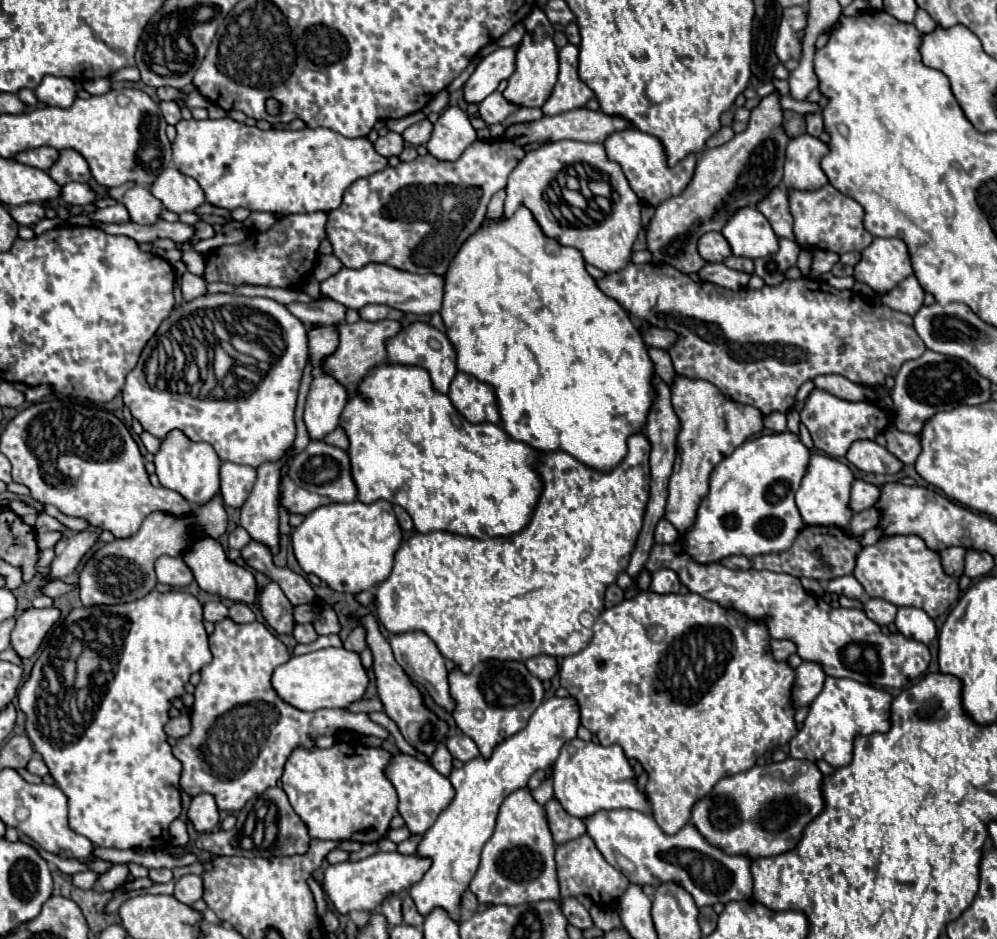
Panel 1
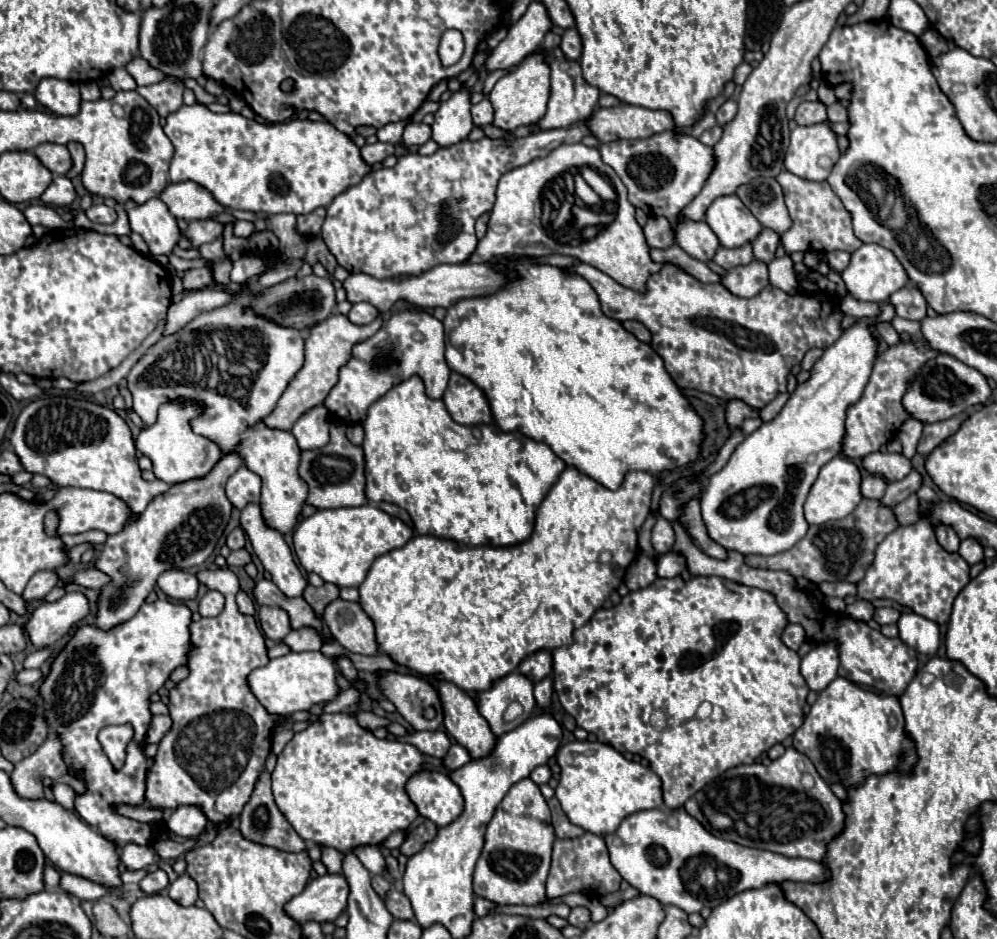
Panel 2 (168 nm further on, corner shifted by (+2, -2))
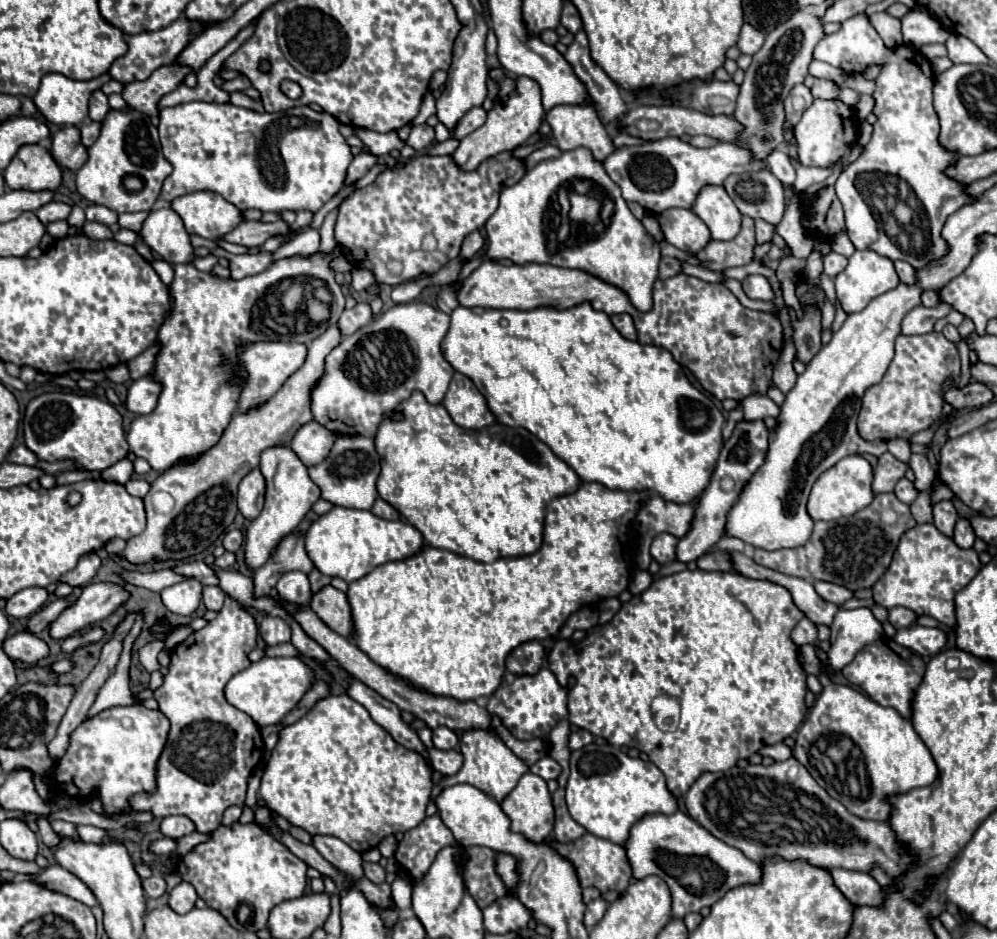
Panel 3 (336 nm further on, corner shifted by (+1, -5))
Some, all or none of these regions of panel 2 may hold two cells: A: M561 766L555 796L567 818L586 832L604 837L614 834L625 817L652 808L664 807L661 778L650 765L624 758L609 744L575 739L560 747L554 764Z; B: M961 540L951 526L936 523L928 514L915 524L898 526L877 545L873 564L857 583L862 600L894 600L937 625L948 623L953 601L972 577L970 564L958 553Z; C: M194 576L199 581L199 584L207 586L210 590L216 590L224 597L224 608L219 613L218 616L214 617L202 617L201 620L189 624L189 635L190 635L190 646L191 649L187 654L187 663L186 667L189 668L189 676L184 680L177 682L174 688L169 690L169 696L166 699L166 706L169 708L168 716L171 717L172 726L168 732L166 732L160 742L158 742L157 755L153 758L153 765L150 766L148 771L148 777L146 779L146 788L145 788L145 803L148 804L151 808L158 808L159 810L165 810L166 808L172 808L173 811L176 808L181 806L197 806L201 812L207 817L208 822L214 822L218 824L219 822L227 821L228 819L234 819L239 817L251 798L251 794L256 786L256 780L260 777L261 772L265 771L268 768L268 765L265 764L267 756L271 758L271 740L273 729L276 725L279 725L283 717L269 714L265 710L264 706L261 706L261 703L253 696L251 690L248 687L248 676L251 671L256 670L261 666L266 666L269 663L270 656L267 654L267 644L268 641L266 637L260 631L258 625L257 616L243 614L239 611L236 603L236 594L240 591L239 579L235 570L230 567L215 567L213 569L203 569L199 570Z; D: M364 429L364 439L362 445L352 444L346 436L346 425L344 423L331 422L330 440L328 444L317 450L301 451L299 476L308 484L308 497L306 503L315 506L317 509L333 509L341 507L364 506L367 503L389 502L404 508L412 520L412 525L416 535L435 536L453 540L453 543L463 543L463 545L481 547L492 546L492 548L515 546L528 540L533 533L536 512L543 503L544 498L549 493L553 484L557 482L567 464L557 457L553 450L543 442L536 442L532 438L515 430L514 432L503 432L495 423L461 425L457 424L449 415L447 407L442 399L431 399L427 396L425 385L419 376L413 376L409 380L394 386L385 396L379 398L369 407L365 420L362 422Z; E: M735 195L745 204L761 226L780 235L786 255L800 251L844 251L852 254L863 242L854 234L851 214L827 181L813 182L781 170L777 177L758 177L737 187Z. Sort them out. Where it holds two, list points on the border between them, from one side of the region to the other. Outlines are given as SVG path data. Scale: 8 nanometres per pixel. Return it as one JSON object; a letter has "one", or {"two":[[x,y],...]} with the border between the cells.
{"A":"one","B":{"two":[[935,522],[933,524],[933,531],[936,540],[949,552],[957,552]]},"C":"one","D":{"two":[[362,445],[361,449],[365,461],[364,492],[369,501]]},"E":{"two":[[776,177],[791,220],[790,226],[780,235]]}}

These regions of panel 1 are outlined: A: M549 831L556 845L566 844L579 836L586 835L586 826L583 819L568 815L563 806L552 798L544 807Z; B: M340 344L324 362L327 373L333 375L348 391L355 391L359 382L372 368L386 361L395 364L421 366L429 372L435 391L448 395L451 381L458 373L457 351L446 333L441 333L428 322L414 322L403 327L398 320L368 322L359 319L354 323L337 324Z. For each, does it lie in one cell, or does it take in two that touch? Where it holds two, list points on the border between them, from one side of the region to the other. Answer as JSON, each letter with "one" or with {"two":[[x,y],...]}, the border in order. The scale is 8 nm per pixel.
{"A":"one","B":{"two":[[403,329],[386,342],[388,360]]}}

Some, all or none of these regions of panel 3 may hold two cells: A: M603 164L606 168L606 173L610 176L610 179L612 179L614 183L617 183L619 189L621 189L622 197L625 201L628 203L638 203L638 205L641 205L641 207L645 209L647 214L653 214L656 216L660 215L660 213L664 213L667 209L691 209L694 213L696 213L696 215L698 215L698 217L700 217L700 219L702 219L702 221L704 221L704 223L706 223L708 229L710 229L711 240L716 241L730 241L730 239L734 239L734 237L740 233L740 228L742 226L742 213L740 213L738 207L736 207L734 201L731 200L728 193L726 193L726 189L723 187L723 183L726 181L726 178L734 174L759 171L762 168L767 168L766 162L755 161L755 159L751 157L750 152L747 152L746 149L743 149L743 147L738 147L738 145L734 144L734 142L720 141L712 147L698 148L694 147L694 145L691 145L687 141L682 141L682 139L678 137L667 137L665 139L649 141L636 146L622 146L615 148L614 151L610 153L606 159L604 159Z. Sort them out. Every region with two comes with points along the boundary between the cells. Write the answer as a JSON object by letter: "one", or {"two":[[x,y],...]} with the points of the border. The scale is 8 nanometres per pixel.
{"A":{"two":[[722,186],[706,185],[695,198],[692,209]]}}

